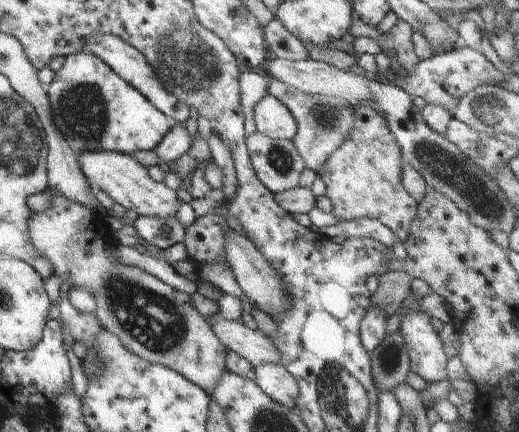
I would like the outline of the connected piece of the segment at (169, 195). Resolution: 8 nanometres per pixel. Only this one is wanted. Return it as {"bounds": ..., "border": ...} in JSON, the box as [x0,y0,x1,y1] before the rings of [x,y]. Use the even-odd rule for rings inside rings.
{"bounds":[77,151,181,220],"border":[[[81,151],[77,154],[80,171],[86,179],[103,190],[105,194],[129,210],[134,210],[141,217],[158,216],[165,220],[175,218],[175,213],[181,205],[176,192],[156,182],[149,176],[147,169],[141,166],[130,154],[113,151]]]}

